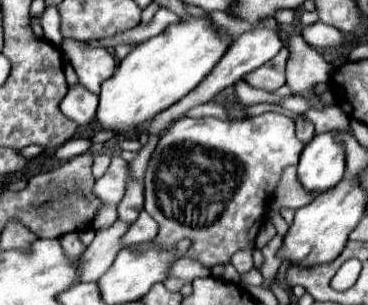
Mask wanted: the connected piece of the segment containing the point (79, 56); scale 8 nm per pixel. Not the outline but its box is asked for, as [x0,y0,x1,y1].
[61,38,115,94]

